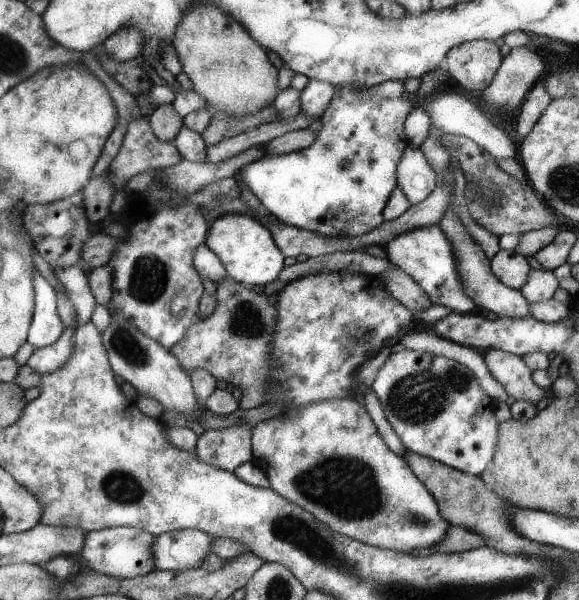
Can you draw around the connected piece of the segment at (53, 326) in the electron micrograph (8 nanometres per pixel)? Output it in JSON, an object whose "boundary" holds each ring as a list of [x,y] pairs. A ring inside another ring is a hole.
{"boundary":[[[36,268],[34,291],[34,314],[26,342],[33,349],[39,349],[39,347],[49,347],[63,333],[64,328],[59,317],[57,317],[57,309],[55,309],[55,291],[39,275]]]}

